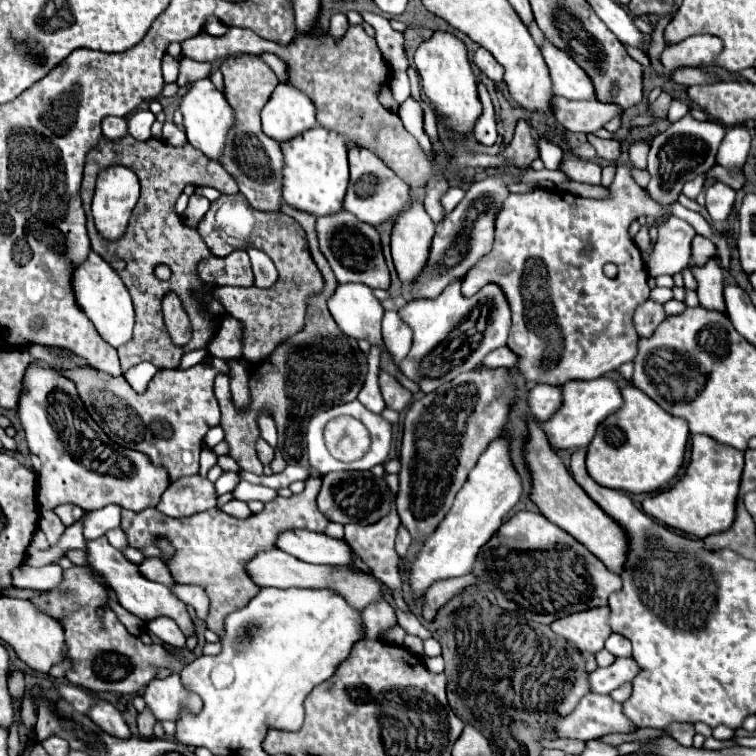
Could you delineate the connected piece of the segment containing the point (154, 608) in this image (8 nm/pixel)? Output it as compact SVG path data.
M106 536L94 538L94 540L86 540L86 552L88 552L88 566L92 570L96 570L100 576L104 576L110 584L110 588L114 590L118 602L130 610L132 614L136 614L138 618L142 618L144 622L148 622L150 618L158 618L158 616L168 616L172 620L176 620L176 624L180 626L180 630L190 636L194 632L194 624L192 618L188 616L186 604L182 600L178 600L166 586L150 582L148 578L144 578L138 570L138 564L130 562L120 550L116 550Z

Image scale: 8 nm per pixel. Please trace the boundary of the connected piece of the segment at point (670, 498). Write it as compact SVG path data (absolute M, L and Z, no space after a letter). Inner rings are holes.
M694 434L692 456L686 474L668 490L656 496L648 496L642 502L642 510L664 526L690 534L694 538L726 532L736 518L736 500L744 468L744 458L740 460L740 456L744 456L744 452L732 446L724 446L706 434Z

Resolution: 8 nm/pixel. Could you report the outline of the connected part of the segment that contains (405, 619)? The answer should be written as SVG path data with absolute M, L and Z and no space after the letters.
M386 594L386 600L396 610L398 624L406 631L406 633L418 636L422 640L432 637L431 632L420 622L420 620L411 612L402 612L396 608L394 599L390 594Z

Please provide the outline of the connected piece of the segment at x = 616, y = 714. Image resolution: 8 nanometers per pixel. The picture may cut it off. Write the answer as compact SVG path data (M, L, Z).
M590 692L578 702L572 714L554 722L552 728L562 738L578 738L586 742L604 734L634 730L636 726L622 714L622 706L610 696Z

